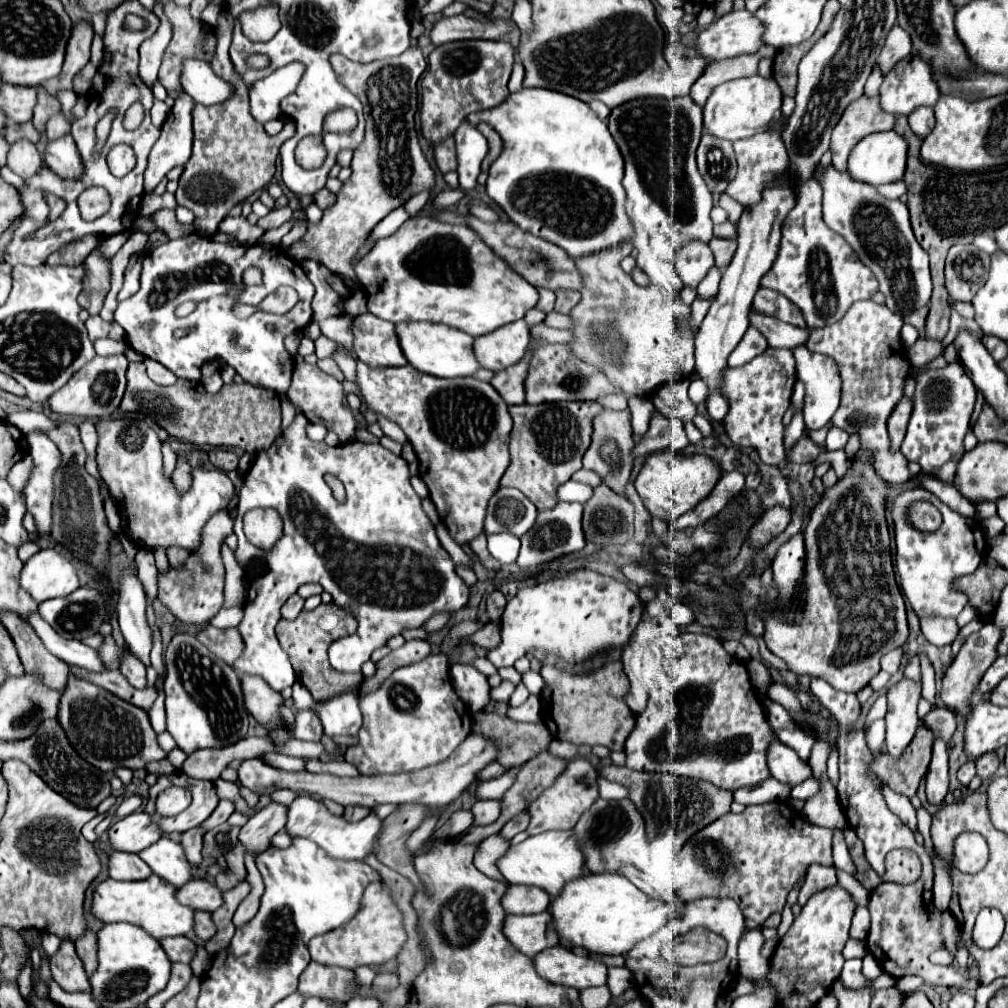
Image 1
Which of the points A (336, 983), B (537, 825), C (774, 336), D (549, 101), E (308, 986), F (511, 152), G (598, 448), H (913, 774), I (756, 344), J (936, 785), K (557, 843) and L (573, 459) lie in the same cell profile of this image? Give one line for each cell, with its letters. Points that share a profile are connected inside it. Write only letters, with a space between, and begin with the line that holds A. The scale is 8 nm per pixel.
A E
B
C
D F
G
H
I
J
K
L

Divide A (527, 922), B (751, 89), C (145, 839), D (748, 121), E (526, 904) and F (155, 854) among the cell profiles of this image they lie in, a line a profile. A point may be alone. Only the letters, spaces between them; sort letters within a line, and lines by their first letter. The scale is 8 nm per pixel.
A
B D
C
E
F

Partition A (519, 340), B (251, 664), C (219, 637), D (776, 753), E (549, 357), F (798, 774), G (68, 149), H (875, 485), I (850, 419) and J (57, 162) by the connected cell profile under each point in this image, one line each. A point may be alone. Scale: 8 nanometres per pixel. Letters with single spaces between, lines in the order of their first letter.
A
B
C
D F
E
G J
H
I

